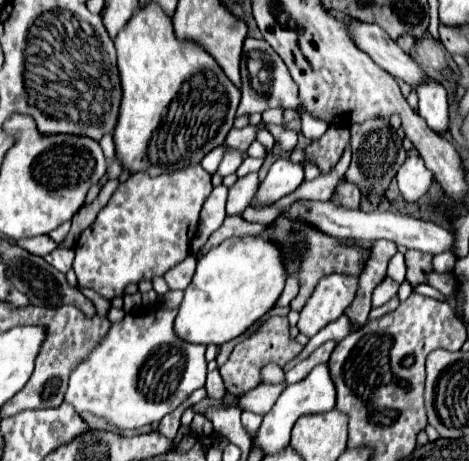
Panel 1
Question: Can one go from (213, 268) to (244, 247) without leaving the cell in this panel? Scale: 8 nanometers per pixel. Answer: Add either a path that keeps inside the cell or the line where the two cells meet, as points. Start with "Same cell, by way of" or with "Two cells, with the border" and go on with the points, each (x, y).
Same cell, by way of (228, 260)

